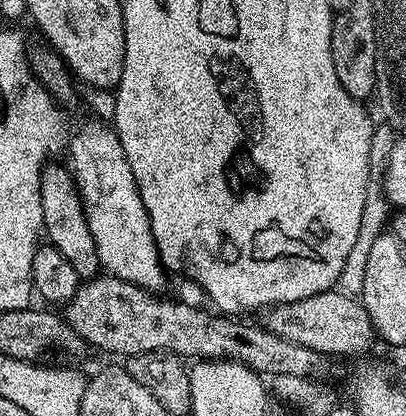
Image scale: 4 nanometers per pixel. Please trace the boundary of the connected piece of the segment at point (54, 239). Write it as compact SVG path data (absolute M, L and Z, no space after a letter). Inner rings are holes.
M47 164L42 168L40 184L40 208L42 209L42 228L49 245L58 249L60 256L76 268L79 279L89 280L100 274L100 263L96 252L96 240L92 240L92 228L88 228L86 213L82 207L82 196L73 173L65 165Z

